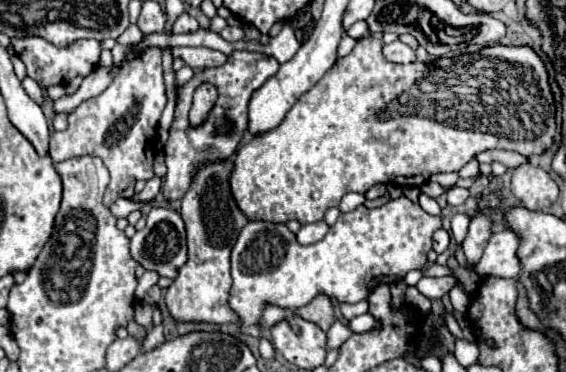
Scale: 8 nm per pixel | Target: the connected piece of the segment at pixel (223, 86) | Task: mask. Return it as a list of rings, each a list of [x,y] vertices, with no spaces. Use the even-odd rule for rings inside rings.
[[[234,51],[228,55],[228,61],[220,67],[214,69],[198,69],[194,77],[178,87],[178,99],[176,99],[176,113],[174,113],[174,123],[168,131],[168,141],[164,145],[164,155],[166,155],[166,167],[168,173],[162,183],[162,193],[164,197],[172,199],[182,199],[186,189],[190,189],[190,181],[194,181],[194,173],[198,173],[200,165],[212,165],[218,161],[228,161],[242,137],[248,131],[248,103],[252,93],[264,85],[266,79],[270,79],[278,71],[280,63],[264,53],[256,51]],[[202,83],[212,83],[218,89],[218,99],[214,107],[210,109],[206,121],[198,127],[192,127],[188,121],[188,111],[192,105],[192,95],[194,89]]]

